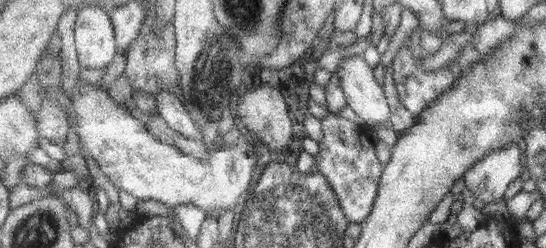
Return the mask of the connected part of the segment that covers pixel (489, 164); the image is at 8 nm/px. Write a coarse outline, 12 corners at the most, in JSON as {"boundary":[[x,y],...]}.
{"boundary":[[521,143],[473,163],[465,185],[487,203],[503,199],[521,176]]}

